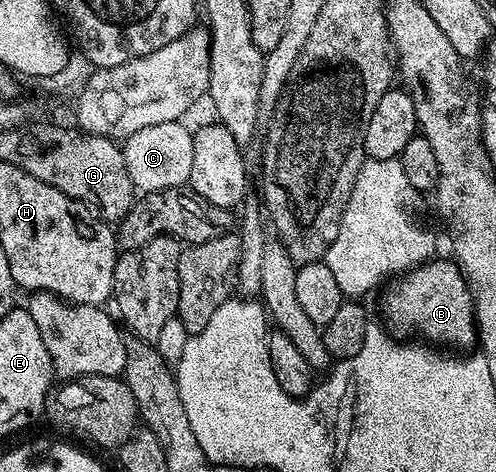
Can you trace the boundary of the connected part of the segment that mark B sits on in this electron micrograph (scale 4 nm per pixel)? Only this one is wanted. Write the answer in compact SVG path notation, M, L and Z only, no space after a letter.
M434 257L394 276L382 288L382 322L399 337L420 335L420 340L439 349L471 349L477 343L475 304L459 264L447 259Z

